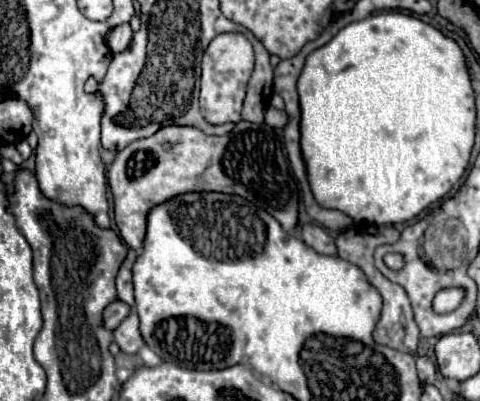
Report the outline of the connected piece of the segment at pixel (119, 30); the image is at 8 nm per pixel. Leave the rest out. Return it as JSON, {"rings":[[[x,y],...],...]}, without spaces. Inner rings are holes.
{"rings":[[[125,23],[125,25],[119,25],[119,27],[111,29],[111,33],[107,37],[107,45],[109,45],[109,49],[113,53],[121,53],[121,51],[125,51],[129,47],[131,37],[133,37],[133,31],[131,31],[129,23]]]}

